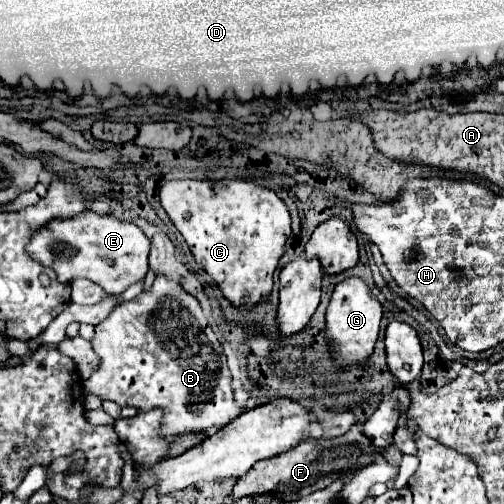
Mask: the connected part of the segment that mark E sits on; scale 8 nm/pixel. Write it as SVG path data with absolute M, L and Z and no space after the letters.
M85 210L75 218L55 218L41 226L29 240L27 252L33 260L55 270L61 282L75 278L89 278L99 284L107 294L121 294L131 284L145 278L149 266L149 238L133 222L117 220L113 216L101 216Z

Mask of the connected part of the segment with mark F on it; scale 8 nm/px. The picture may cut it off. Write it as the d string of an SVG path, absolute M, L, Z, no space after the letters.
M359 424L353 426L345 436L331 438L331 440L313 440L313 442L301 442L299 446L291 448L289 452L283 452L279 460L275 462L257 462L245 476L241 476L233 488L231 498L257 498L267 492L275 492L281 500L299 500L303 496L309 496L315 490L327 488L329 482L335 482L341 478L341 472L353 472L361 466L371 464L375 458L375 448L371 440L361 432Z

